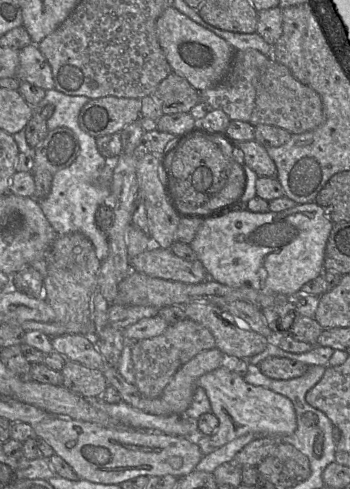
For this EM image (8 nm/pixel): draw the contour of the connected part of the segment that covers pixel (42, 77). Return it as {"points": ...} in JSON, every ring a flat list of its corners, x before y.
{"points":[[30,44,19,50,16,78,44,90,54,89,51,66,35,44]]}

